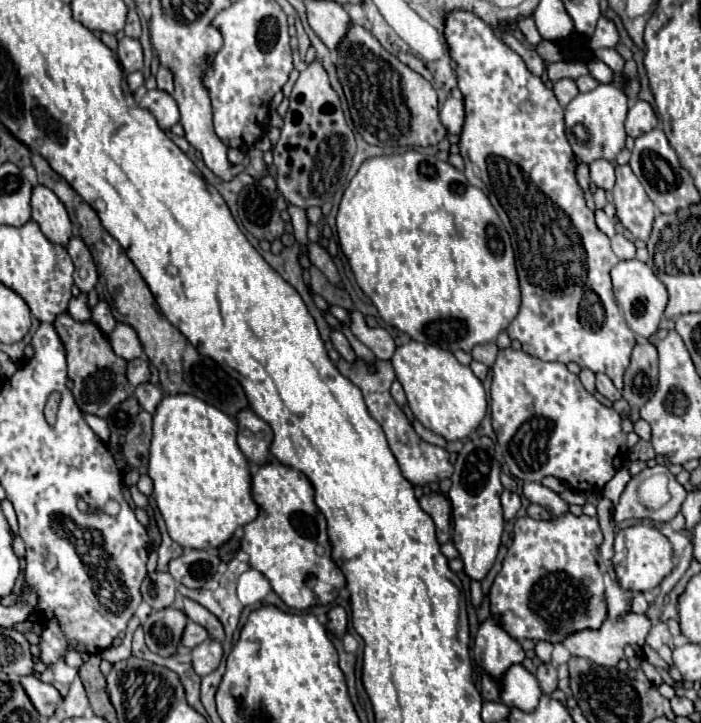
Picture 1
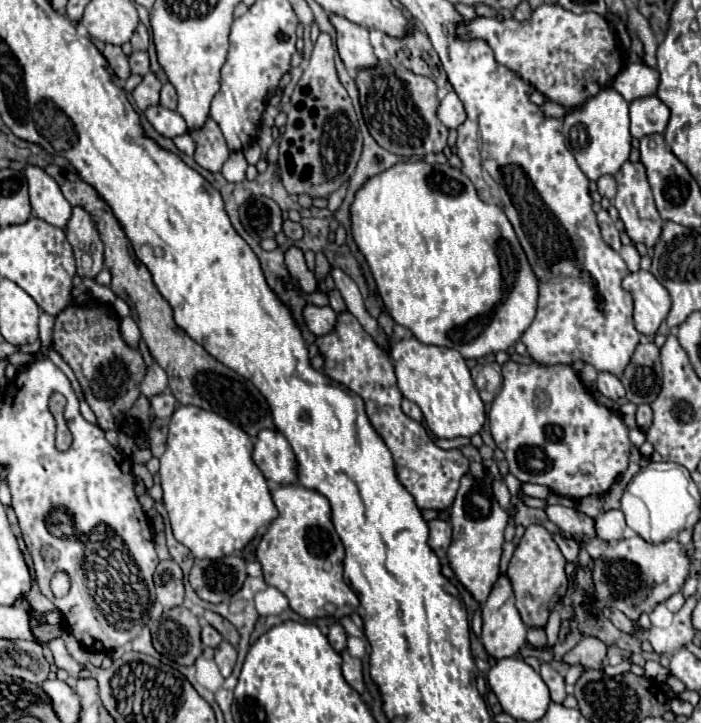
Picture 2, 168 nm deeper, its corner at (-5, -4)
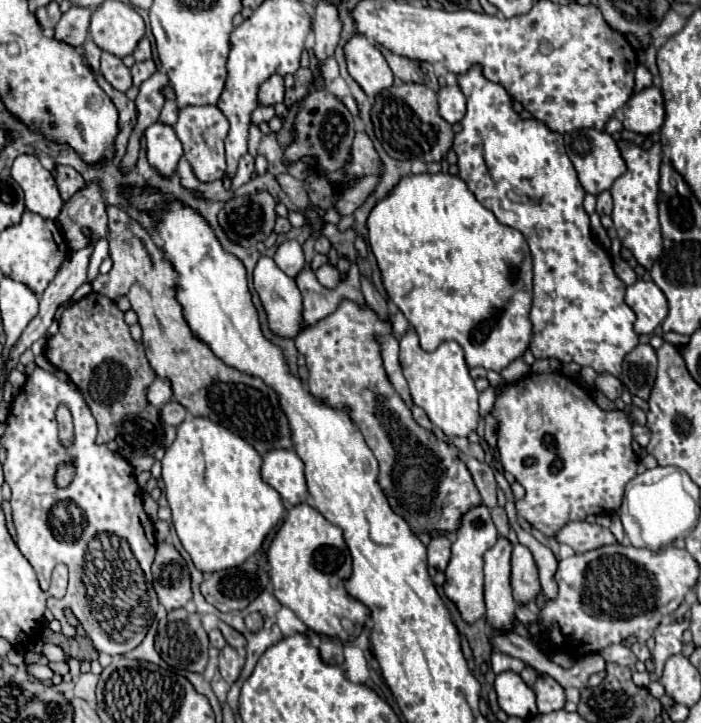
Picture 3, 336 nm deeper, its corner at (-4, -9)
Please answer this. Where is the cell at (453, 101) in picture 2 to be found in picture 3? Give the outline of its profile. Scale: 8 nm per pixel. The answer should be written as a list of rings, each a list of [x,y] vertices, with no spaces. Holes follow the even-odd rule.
[[[459,85],[441,87],[437,91],[437,97],[439,97],[439,115],[451,125],[459,123],[465,115],[465,97]]]

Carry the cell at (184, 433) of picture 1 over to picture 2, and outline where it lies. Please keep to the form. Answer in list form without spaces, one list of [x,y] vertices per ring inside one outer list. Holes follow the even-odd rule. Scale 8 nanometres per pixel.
[[[198,406],[174,410],[166,452],[160,456],[160,480],[174,538],[196,558],[240,552],[260,526],[268,526],[278,516],[266,478],[250,454],[250,436],[230,420]]]

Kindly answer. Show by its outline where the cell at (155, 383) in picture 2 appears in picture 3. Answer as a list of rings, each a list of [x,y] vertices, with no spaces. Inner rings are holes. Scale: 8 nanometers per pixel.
[[[155,379],[149,387],[149,403],[157,409],[161,409],[165,403],[169,403],[173,399],[173,389],[171,389],[171,381],[169,379]]]

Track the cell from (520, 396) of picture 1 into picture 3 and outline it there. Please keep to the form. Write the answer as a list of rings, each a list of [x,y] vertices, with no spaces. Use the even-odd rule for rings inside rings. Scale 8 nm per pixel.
[[[533,373],[507,385],[495,399],[497,447],[503,469],[523,485],[525,497],[515,501],[517,515],[547,537],[555,537],[569,521],[583,521],[587,515],[613,515],[621,507],[625,485],[637,475],[637,455],[631,449],[633,423],[623,411],[601,409],[587,391],[563,373]]]

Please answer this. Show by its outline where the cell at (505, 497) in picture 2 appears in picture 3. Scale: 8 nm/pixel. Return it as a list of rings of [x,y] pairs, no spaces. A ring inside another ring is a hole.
[[[461,453],[461,459],[465,461],[467,469],[471,471],[473,481],[479,489],[479,495],[481,495],[483,503],[487,507],[497,507],[497,481],[495,481],[495,475],[493,475],[491,467],[487,463],[481,463],[475,457],[467,457],[463,453]]]

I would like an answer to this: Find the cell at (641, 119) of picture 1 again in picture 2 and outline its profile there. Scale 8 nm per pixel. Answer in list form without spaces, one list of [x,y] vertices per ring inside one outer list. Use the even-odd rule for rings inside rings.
[[[646,96],[630,102],[630,132],[634,138],[664,132],[668,118],[668,106],[656,96]]]

